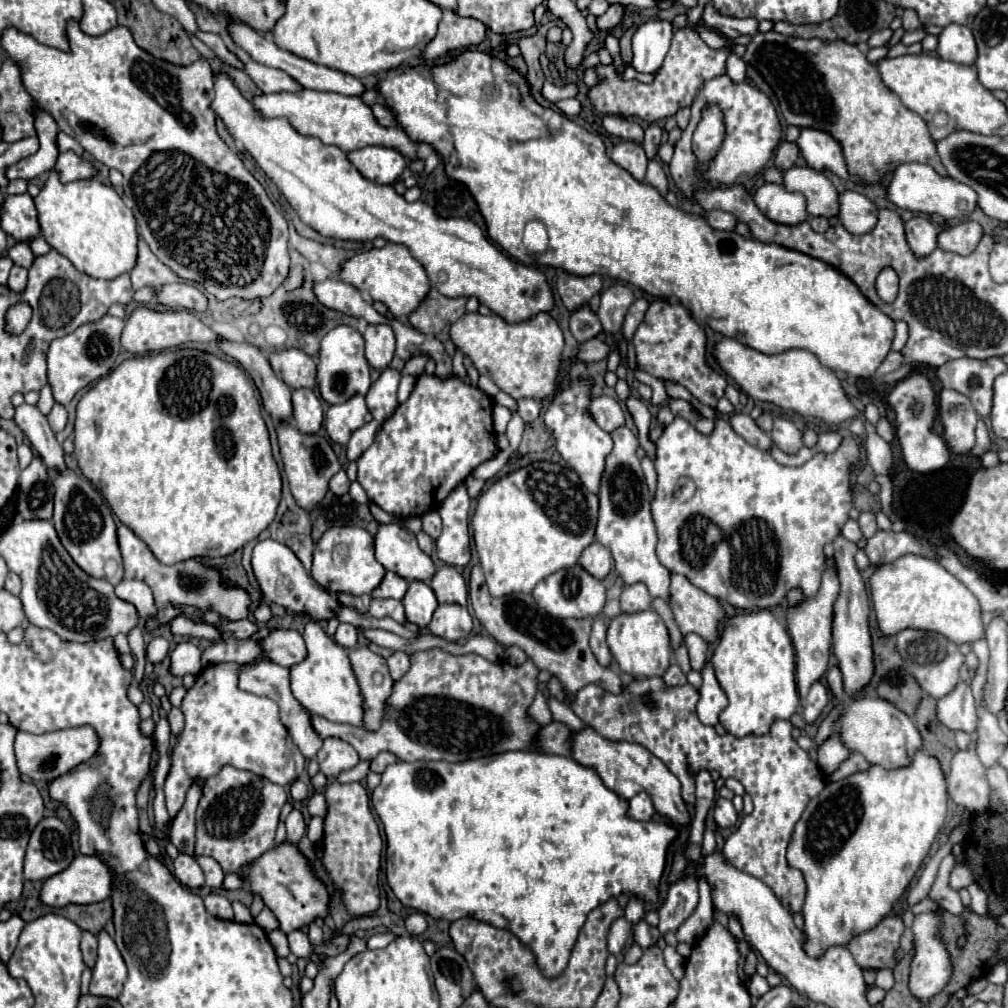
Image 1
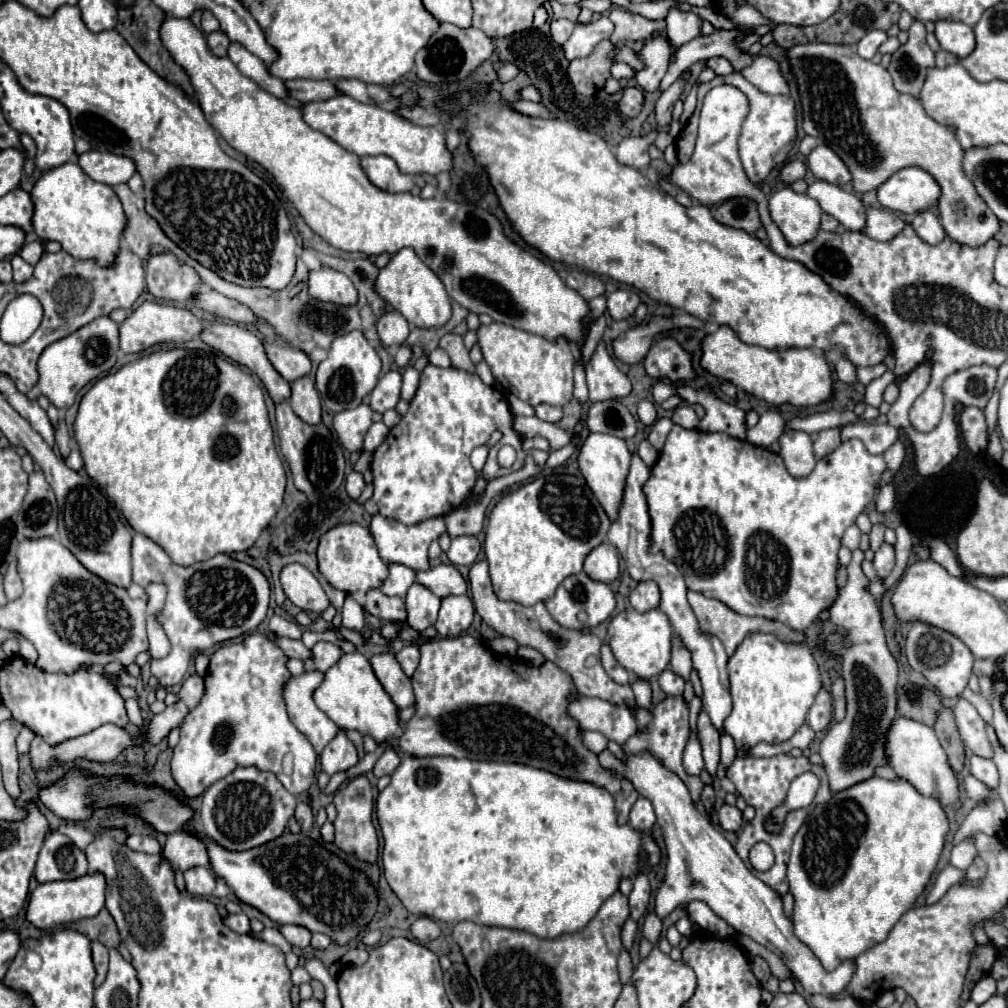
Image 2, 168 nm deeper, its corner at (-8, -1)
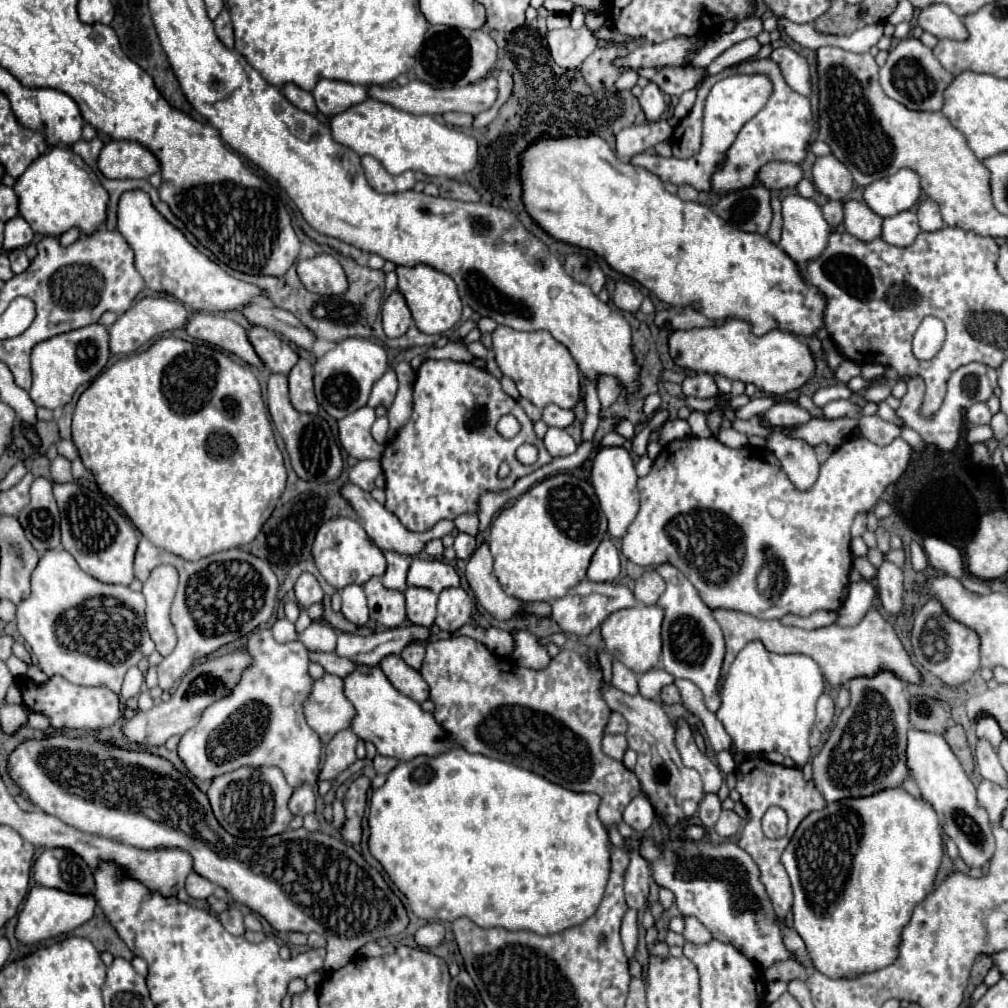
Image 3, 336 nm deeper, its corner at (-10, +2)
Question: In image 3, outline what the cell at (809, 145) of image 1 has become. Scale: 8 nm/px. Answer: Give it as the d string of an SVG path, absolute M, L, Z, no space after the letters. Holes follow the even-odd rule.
M834 155L816 157L812 167L812 179L822 195L836 201L842 201L852 187L850 171Z

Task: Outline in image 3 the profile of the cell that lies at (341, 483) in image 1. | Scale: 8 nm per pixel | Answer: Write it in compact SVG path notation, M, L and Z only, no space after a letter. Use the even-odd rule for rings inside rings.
M366 459L366 461L358 461L352 469L350 469L350 483L358 485L364 491L372 491L374 489L374 479L380 475L380 461L376 459Z

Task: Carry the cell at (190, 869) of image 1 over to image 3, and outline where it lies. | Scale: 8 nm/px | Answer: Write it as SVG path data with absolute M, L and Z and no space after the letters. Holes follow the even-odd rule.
M192 871L188 875L188 879L186 879L186 891L194 899L208 899L214 893L214 887L216 885L212 881L208 881L206 877L198 875L196 871Z

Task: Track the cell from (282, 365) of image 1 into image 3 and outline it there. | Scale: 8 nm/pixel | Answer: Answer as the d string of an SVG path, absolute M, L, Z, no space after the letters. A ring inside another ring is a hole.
M254 327L250 333L250 343L254 345L258 357L264 361L264 365L272 373L282 373L288 375L290 369L298 363L298 353L292 349L292 345L280 341L278 335L264 327Z

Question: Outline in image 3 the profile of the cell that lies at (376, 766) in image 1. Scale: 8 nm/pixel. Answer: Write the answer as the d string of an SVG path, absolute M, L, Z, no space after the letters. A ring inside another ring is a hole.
M384 755L374 757L376 773L390 773L396 765L398 765L398 759L394 759L394 757L384 757Z

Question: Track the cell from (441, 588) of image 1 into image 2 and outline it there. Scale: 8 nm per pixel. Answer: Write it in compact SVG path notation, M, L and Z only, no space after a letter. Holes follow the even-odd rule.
M438 564L428 570L418 570L416 582L432 590L438 598L446 598L450 594L466 594L468 590L462 574L452 564Z

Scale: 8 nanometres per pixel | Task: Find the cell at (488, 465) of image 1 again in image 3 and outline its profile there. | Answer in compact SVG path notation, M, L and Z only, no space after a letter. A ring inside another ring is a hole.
M456 535L454 551L458 559L468 559L476 551L476 539L472 535Z

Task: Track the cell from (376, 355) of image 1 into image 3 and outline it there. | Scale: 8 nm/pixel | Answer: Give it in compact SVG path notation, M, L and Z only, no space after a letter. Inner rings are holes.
M394 291L382 305L382 323L384 323L384 333L392 339L402 337L412 325L410 309L398 291Z

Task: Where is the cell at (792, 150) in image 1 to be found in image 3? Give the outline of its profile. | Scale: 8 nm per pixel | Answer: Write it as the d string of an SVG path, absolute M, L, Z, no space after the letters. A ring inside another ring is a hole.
M778 161L766 163L758 173L758 179L768 189L796 187L802 177L804 177L804 173L802 173L800 165L796 165L796 163L778 163Z

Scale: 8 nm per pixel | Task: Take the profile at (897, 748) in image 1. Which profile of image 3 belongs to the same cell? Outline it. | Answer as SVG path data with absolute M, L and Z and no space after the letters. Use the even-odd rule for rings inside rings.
M910 729L908 731L908 749L906 749L906 765L910 775L920 787L920 793L926 801L932 803L938 813L942 829L948 837L958 845L960 857L968 867L982 867L990 861L994 853L994 837L992 825L988 821L988 813L976 803L976 787L970 777L964 773L958 757L950 751L950 745L942 735L934 735L928 731Z

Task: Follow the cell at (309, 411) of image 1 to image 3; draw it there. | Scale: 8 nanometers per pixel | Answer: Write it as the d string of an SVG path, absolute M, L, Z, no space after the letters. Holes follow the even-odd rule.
M300 359L288 375L290 401L292 401L296 411L316 415L318 413L318 401L316 401L316 395L314 395L312 377L314 377L312 365L306 359Z

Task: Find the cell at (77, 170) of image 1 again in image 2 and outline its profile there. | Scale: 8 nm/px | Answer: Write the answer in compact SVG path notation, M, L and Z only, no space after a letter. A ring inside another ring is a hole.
M98 150L84 152L80 154L78 164L92 180L108 184L108 186L126 184L136 174L134 160L112 154L112 152L98 152Z

